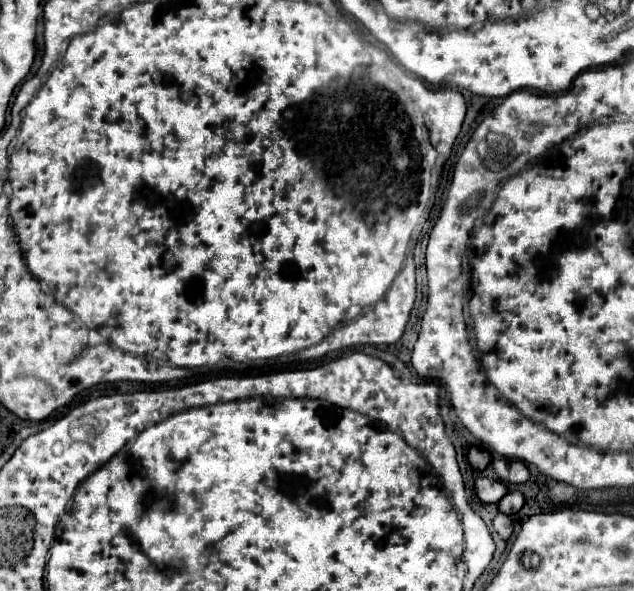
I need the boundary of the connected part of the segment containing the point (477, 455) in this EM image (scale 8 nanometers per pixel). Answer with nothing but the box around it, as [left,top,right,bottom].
[468,446,492,470]

